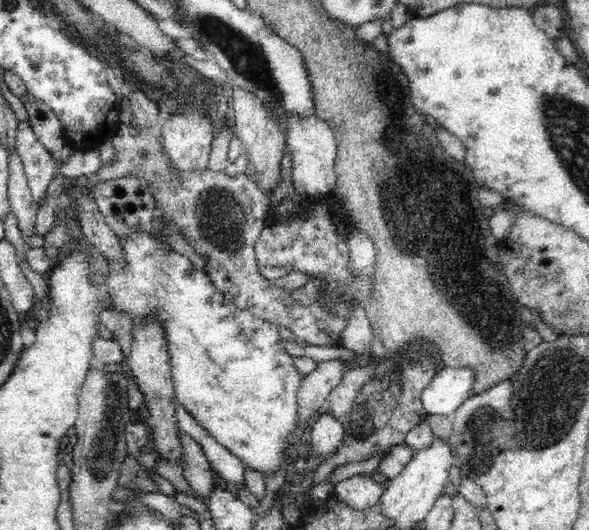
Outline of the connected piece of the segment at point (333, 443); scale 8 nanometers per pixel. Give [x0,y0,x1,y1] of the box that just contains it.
[309,410,344,459]

